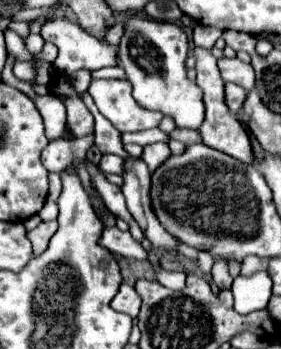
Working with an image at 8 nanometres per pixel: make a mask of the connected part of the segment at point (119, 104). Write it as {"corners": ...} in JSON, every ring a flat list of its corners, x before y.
{"corners":[[92,80,88,92,94,98,100,114,108,118,120,132,156,128,162,120,160,112,146,110,132,98,128,80]]}

